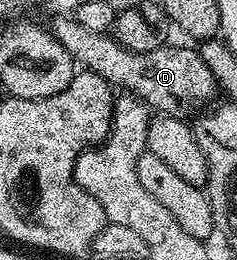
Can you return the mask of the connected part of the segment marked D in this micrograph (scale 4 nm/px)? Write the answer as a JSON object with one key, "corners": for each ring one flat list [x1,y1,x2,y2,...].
{"corners":[[76,16,57,18,53,23,48,23,47,29,53,33,55,40,59,40,59,44,63,44,63,48,67,48,78,67,103,76,103,80,107,80,114,88,122,86,122,91,141,99,154,111,176,115,178,112,185,112,181,110,188,106,205,108,214,101,212,98,219,94,215,76,211,74,211,69,207,68,196,49,188,50,185,46,162,44,151,52,137,54,119,44,117,39,108,33,100,34,83,28]]}

